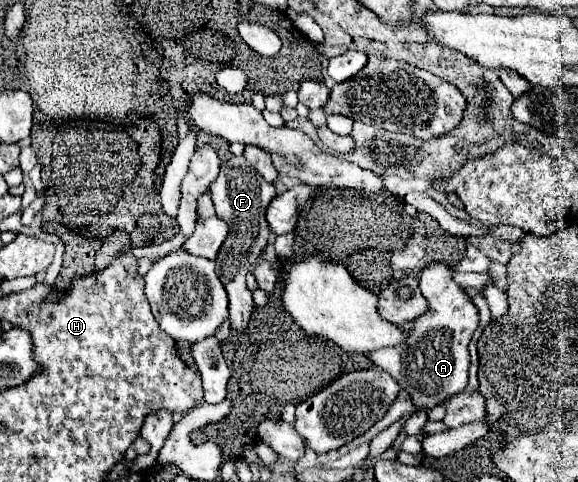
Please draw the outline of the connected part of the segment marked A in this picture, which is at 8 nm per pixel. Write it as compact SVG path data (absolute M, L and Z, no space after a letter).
M432 264L422 270L420 292L428 300L428 310L422 318L412 322L408 338L400 342L400 346L374 350L368 358L410 394L416 410L430 410L462 392L468 384L468 342L478 326L478 310L466 292L452 280L452 272L446 264Z

